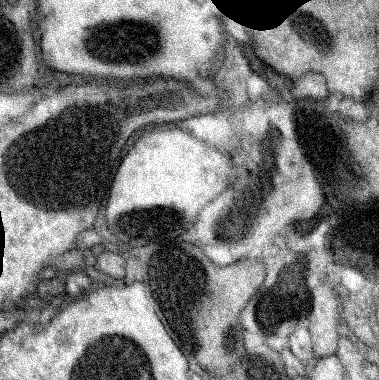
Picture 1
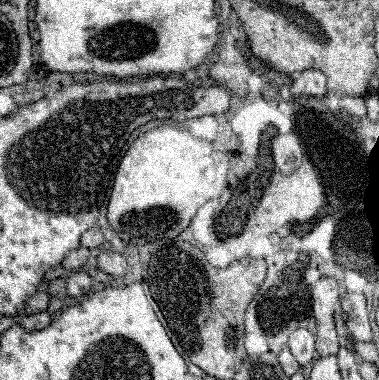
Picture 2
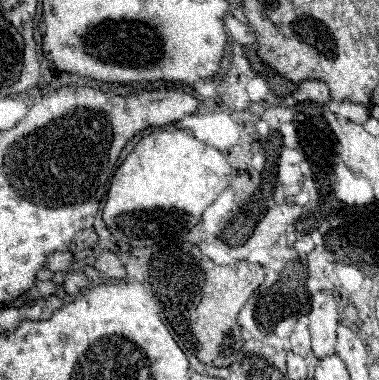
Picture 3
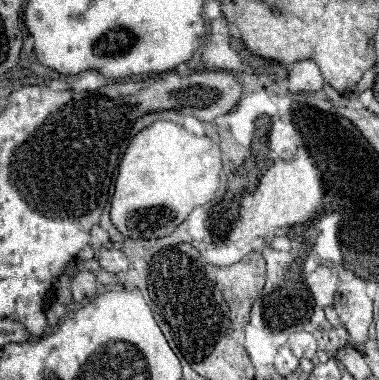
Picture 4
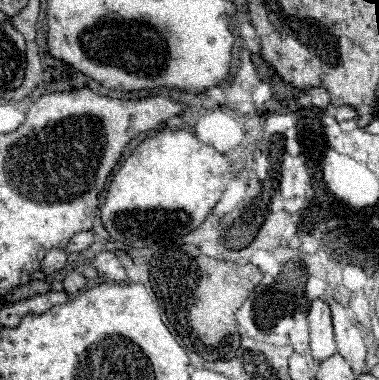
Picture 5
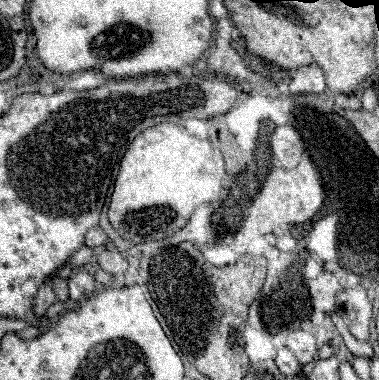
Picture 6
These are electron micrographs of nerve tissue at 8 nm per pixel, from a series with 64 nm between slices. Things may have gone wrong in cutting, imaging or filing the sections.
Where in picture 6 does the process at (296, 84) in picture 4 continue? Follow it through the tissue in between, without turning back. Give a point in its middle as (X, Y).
(309, 79)

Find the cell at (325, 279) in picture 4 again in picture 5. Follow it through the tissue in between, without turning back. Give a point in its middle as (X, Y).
(323, 341)

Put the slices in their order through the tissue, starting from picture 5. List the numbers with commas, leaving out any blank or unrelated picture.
5, 3, 1, 2, 6, 4

